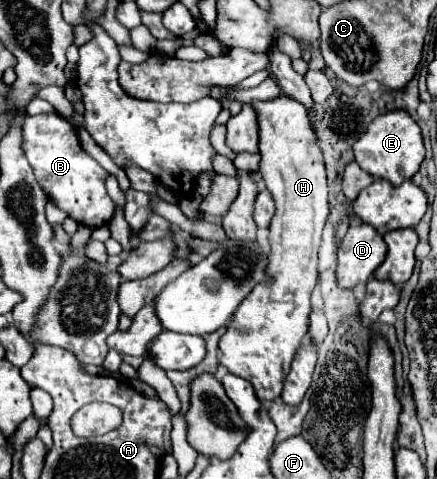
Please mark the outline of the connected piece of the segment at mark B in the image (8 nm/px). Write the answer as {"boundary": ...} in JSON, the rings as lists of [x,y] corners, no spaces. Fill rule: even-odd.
{"boundary":[[[42,113],[34,117],[26,117],[24,121],[24,153],[30,161],[34,175],[50,201],[68,213],[74,221],[88,225],[88,227],[100,227],[106,225],[114,213],[114,201],[110,199],[104,179],[106,169],[98,165],[96,159],[92,159],[80,145],[78,131],[72,123],[68,123],[64,117],[56,113]]]}

